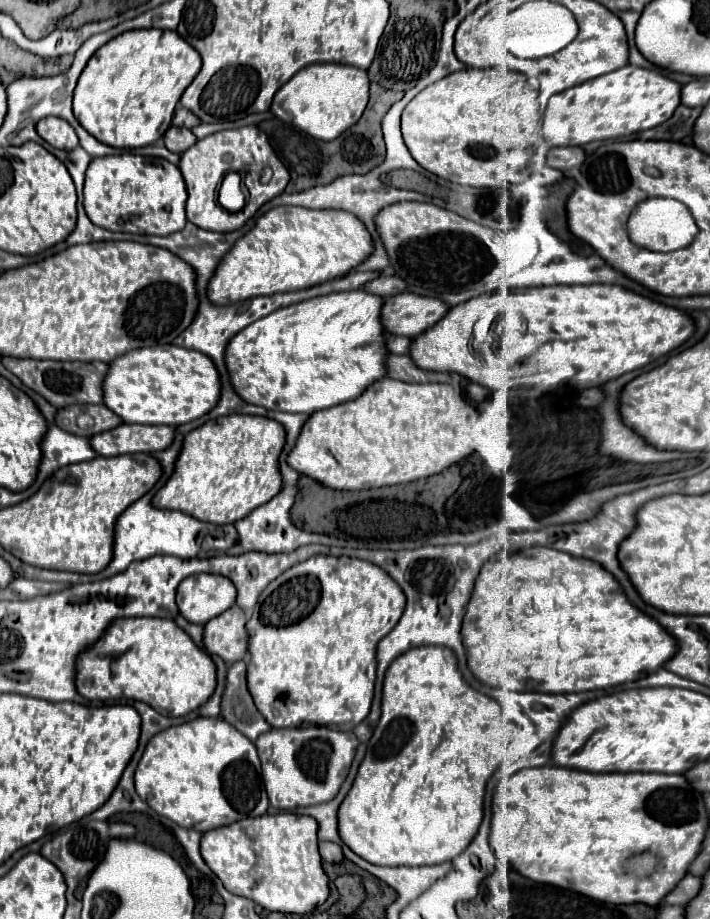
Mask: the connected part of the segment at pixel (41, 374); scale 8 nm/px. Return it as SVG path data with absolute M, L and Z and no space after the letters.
M2 357L2 363L8 371L22 379L24 385L38 391L46 397L54 407L62 409L68 405L90 405L102 403L102 383L108 373L106 363L64 363L62 361L38 361L38 359L18 359L18 357Z

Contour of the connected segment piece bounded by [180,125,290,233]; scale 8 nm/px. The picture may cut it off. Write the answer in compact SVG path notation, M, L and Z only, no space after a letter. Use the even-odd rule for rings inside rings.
M256 125L220 131L220 133L214 133L214 135L208 135L204 139L196 141L196 145L192 145L186 153L182 153L180 171L182 171L182 177L188 187L188 201L186 201L188 221L192 221L194 225L198 225L202 229L220 231L220 233L240 229L264 203L268 203L270 199L280 195L290 181L290 173L278 159L276 151L272 149L268 135L264 131L260 131ZM264 167L270 167L274 171L274 175L268 183L260 183L260 173ZM230 171L240 171L248 177L248 179L244 179L244 185L248 189L248 201L246 201L244 209L236 211L236 213L226 211L218 203L218 183L222 183L224 175L228 175Z

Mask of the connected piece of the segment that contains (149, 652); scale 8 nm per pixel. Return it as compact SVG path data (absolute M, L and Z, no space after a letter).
M130 617L130 619L118 619L114 621L104 637L88 647L80 659L78 659L78 675L76 675L76 687L78 693L86 699L118 699L118 697L130 697L148 703L152 709L156 709L162 715L168 717L182 717L190 711L196 711L202 707L216 689L216 665L210 659L206 651L194 645L194 641L170 619L152 619L152 617Z

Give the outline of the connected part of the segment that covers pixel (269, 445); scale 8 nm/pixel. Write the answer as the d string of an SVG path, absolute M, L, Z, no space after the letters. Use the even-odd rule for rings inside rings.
M226 415L206 421L184 437L174 475L154 495L154 507L162 505L162 509L184 511L200 521L212 519L214 523L236 523L244 519L282 491L278 457L284 441L286 431L274 419L258 415Z

